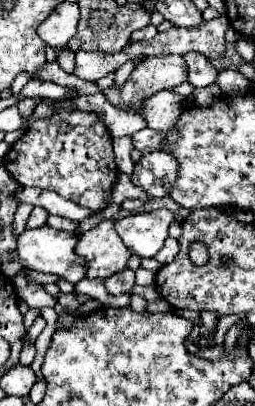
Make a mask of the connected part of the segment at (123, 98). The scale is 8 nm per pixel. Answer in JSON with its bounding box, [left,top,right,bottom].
[102,56,186,106]

